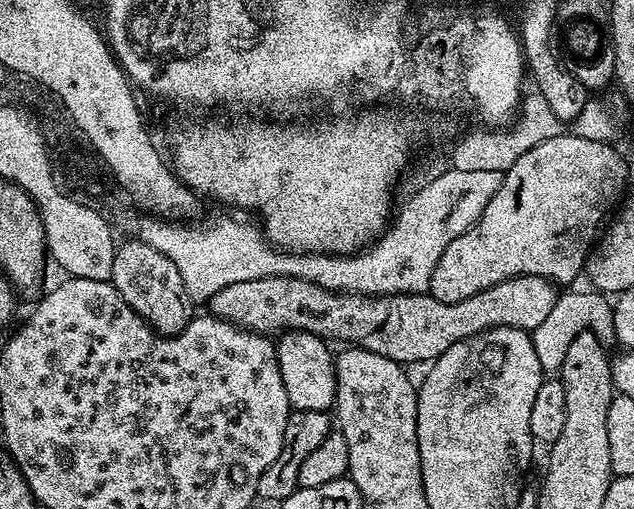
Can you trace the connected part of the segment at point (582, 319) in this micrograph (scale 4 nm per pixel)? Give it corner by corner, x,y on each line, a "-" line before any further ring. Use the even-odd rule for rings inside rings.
568,289
561,292
557,303
552,307
552,312
538,328
531,332
533,346
536,347
537,358
545,372
557,372
561,370
564,358
568,355
568,347
572,345
576,335
587,331
598,334
598,342
607,349
613,348
617,341
615,339
614,308
611,300
594,289
588,291
576,291

